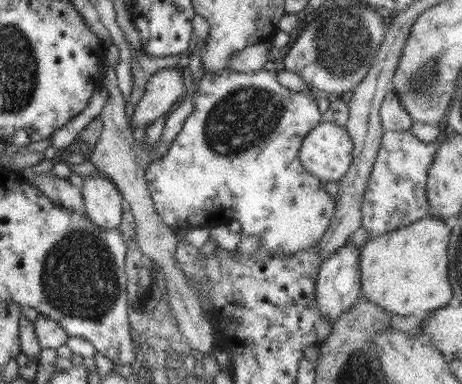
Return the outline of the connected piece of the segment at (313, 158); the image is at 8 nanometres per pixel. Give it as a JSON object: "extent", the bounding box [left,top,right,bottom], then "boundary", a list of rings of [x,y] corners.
{"extent":[299,121,353,182],"boundary":[[[321,121],[305,135],[299,159],[303,167],[322,182],[338,182],[351,165],[352,153],[353,140],[344,126]]]}

